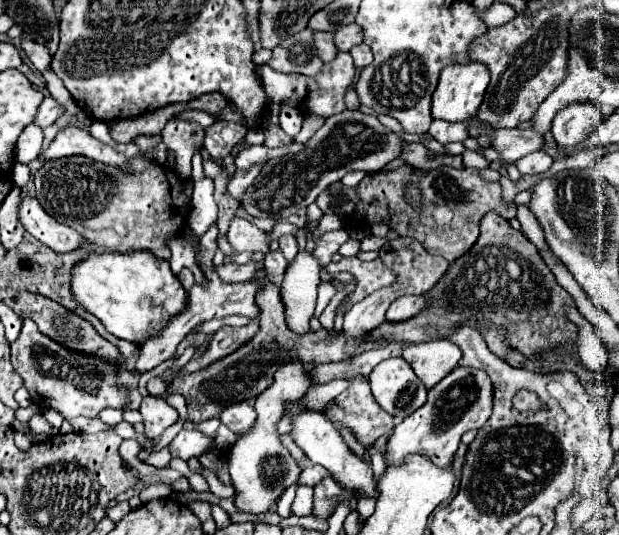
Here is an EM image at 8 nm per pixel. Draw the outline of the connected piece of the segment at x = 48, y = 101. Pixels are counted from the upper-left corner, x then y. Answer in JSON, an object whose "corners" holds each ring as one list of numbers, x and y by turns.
{"corners":[[47,95,47,97,43,99,43,103,41,103,41,111,37,113,35,123,45,129,45,127,53,125,63,113,65,113,65,107,61,107,51,95]]}

